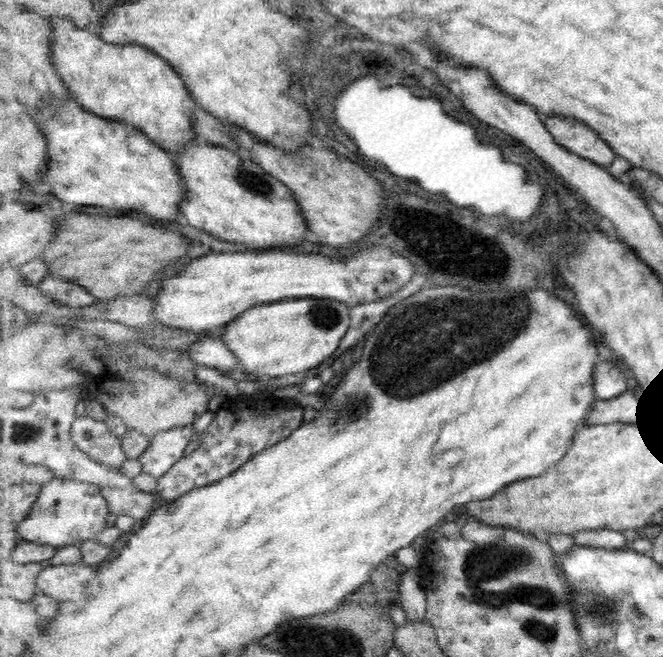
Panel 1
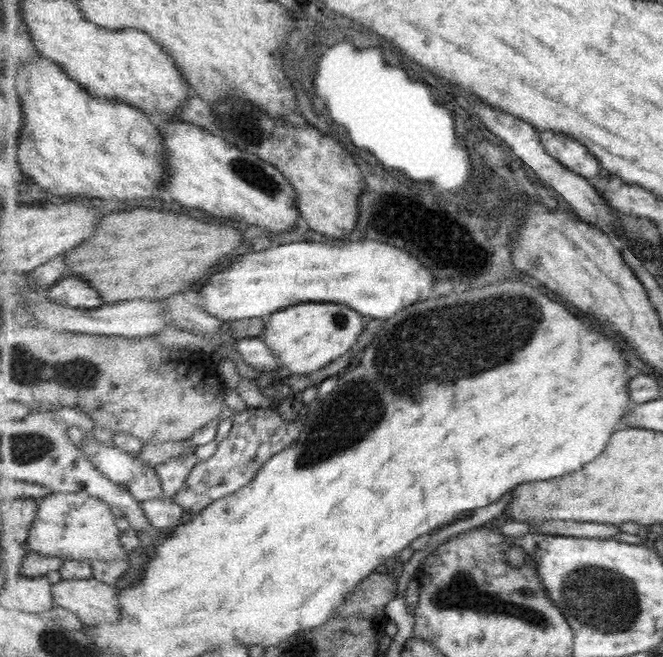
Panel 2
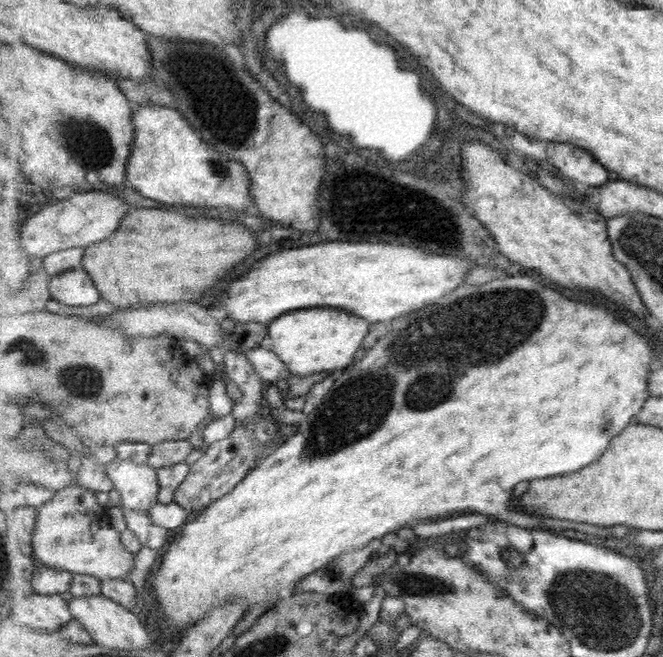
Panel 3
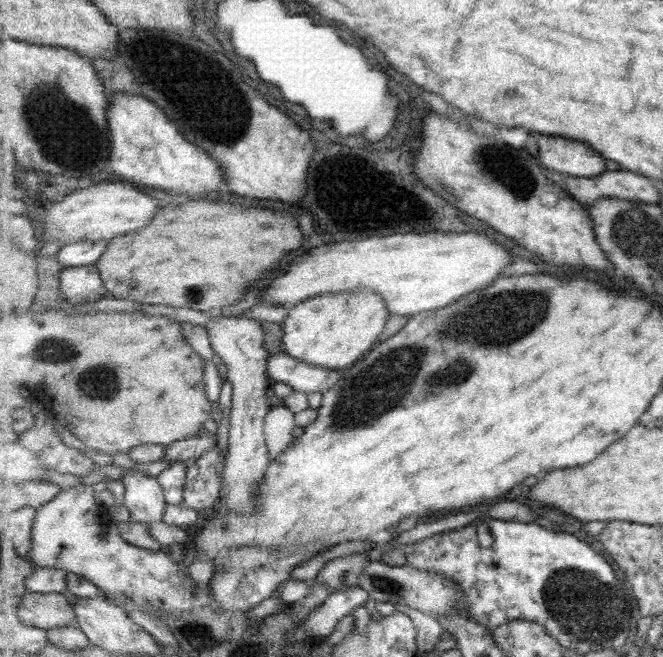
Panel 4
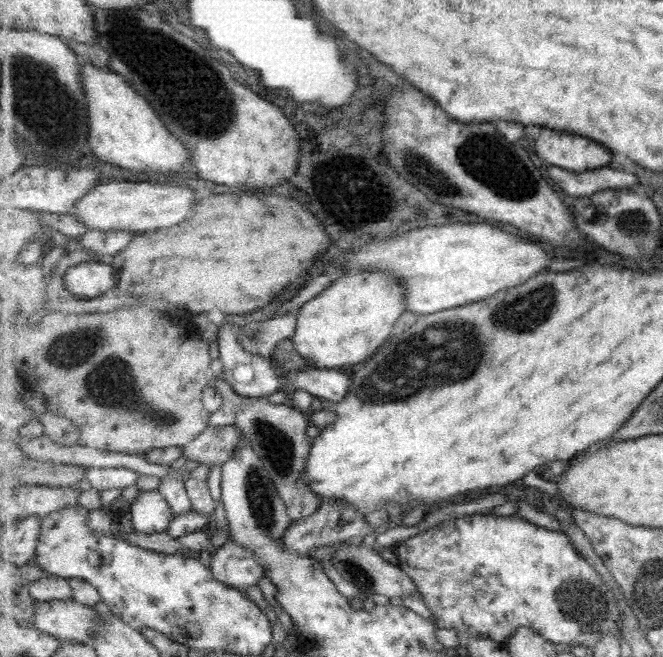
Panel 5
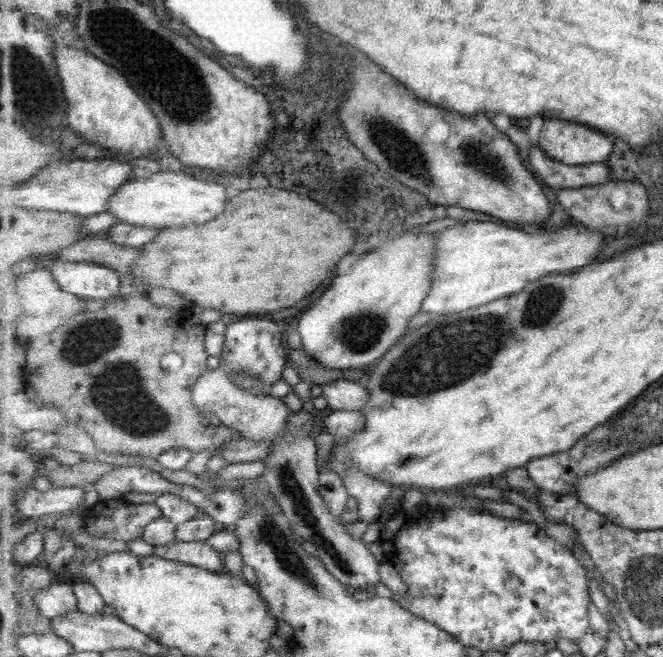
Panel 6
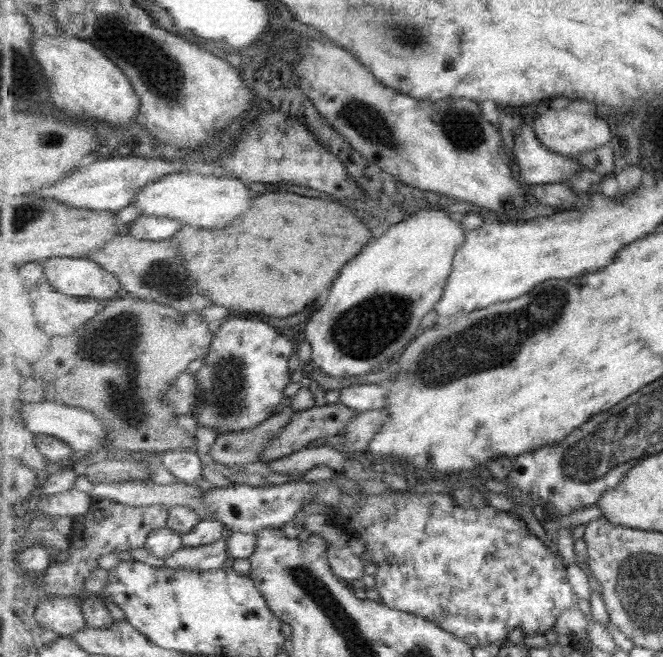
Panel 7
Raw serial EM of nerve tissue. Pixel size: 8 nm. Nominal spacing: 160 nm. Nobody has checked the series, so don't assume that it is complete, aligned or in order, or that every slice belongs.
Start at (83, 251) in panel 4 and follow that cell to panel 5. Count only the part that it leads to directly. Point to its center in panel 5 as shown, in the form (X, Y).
(105, 244)

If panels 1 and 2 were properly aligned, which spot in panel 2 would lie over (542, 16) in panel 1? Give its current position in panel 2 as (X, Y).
(539, 26)

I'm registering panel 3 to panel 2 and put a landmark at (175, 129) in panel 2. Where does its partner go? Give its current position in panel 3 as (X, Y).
(166, 126)

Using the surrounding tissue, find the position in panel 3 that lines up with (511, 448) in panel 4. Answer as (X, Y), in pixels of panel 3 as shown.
(510, 448)

